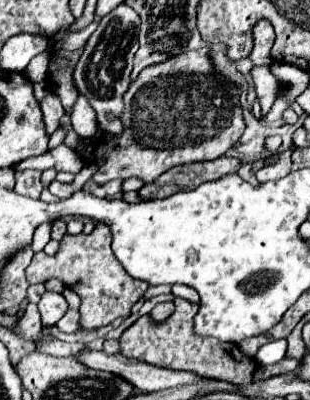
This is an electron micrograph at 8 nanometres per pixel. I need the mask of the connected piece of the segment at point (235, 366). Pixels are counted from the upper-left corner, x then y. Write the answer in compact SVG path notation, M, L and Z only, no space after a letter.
M174 299L176 311L162 323L152 321L150 315L142 315L134 325L130 325L120 337L120 353L126 357L134 357L146 361L150 365L176 369L176 371L192 371L202 377L224 379L230 383L252 383L258 363L244 355L234 343L220 343L216 339L196 339L192 333L192 319L196 315L196 305L186 299Z

